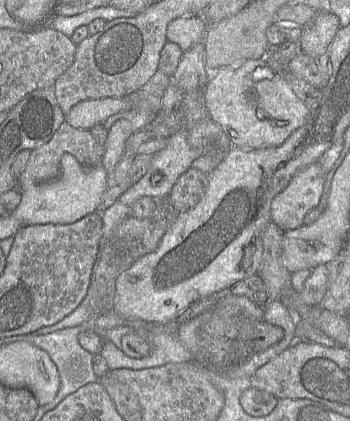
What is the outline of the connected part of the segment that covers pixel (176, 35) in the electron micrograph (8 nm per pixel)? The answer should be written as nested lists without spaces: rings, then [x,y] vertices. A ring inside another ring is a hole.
[[[201,16],[180,17],[168,24],[167,41],[176,43],[183,51],[202,41],[205,42],[205,33],[208,25]]]

